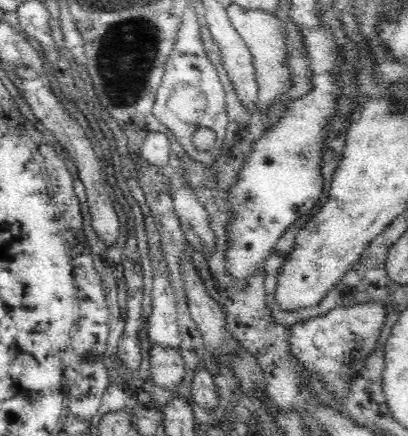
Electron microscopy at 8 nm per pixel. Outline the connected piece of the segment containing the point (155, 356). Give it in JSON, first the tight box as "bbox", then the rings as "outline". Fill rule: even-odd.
{"bbox":[149,344,187,393],"outline":[[[159,344],[152,345],[149,353],[152,381],[171,393],[181,383],[183,376],[187,375],[182,353],[179,349]]]}

